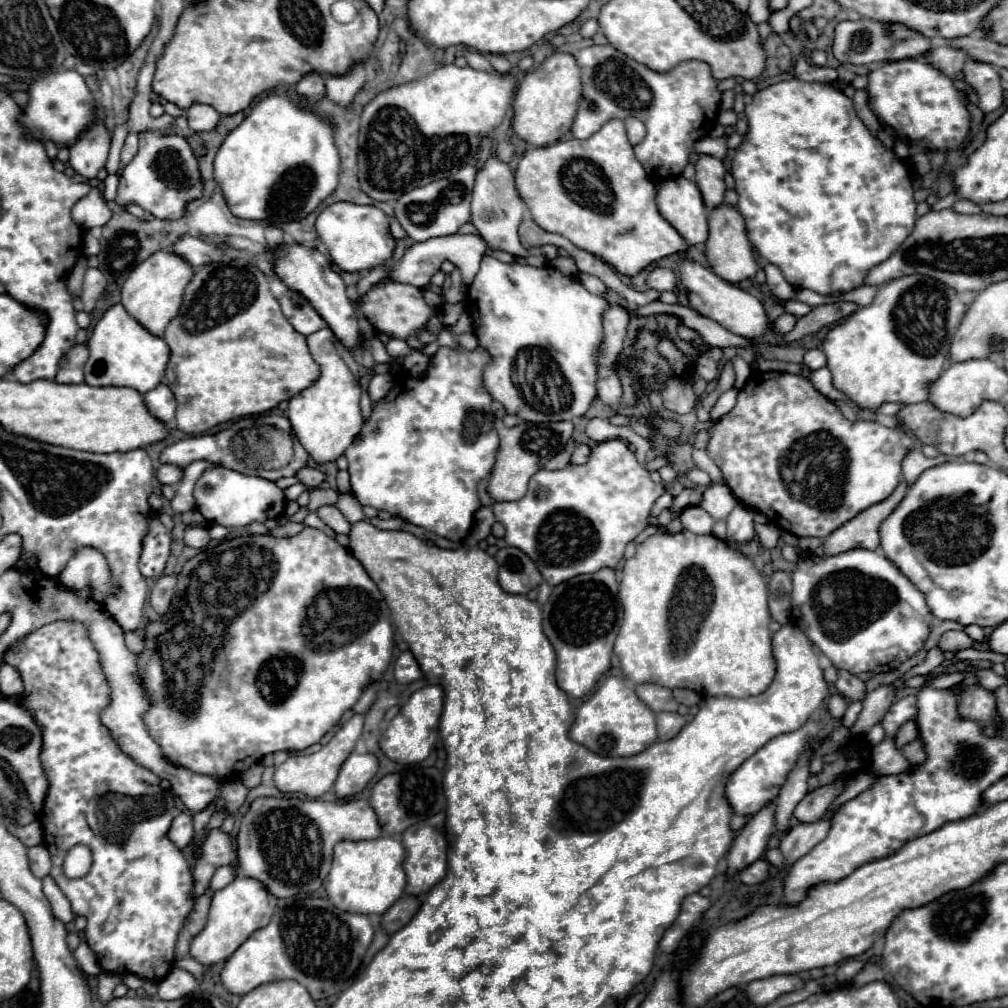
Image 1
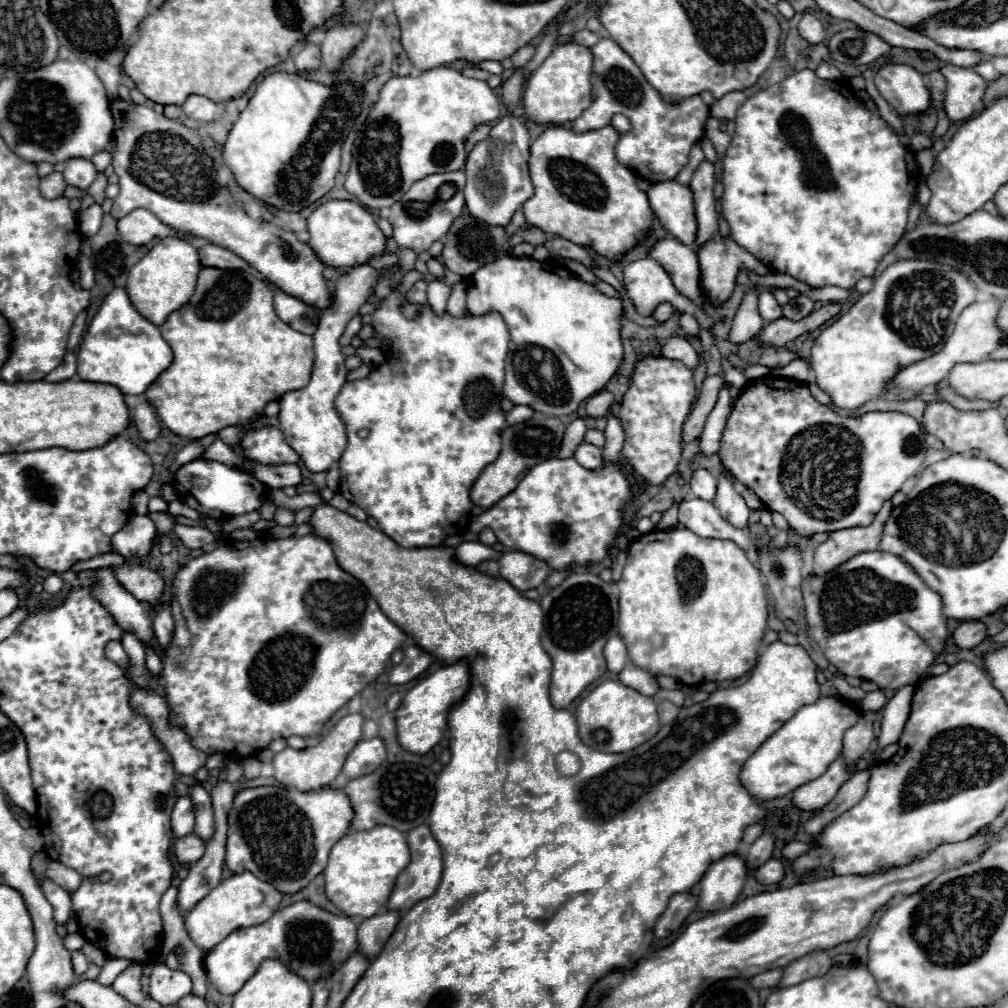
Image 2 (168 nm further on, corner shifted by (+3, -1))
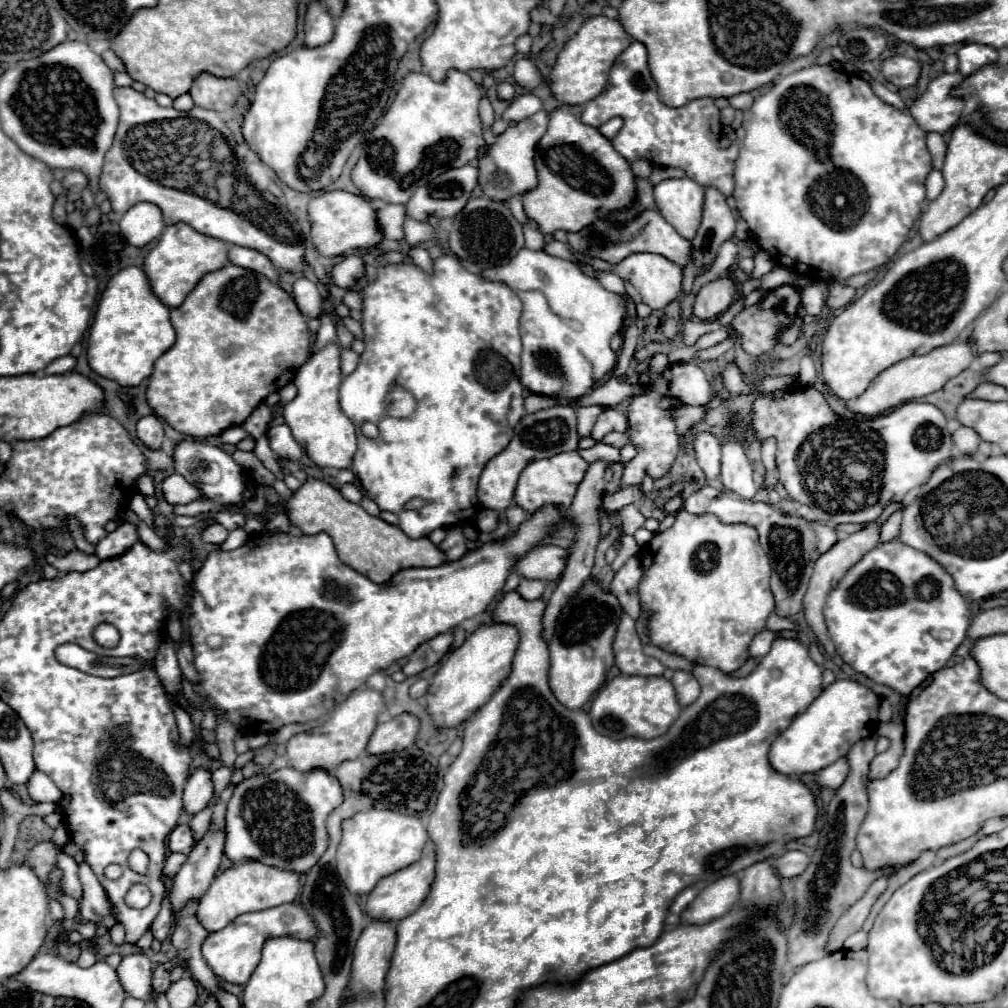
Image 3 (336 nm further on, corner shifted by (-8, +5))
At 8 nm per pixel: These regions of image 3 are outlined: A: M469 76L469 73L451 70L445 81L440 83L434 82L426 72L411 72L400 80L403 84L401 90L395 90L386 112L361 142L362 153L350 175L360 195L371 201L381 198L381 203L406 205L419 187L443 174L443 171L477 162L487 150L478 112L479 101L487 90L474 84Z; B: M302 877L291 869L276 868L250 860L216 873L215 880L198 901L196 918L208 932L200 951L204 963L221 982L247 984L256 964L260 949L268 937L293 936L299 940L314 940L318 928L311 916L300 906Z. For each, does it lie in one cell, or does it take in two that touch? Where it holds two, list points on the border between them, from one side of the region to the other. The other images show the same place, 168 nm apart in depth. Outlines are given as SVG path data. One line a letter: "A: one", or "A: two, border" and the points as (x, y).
A: one
B: two, border (297, 901), (241, 913), (223, 927), (208, 933)

